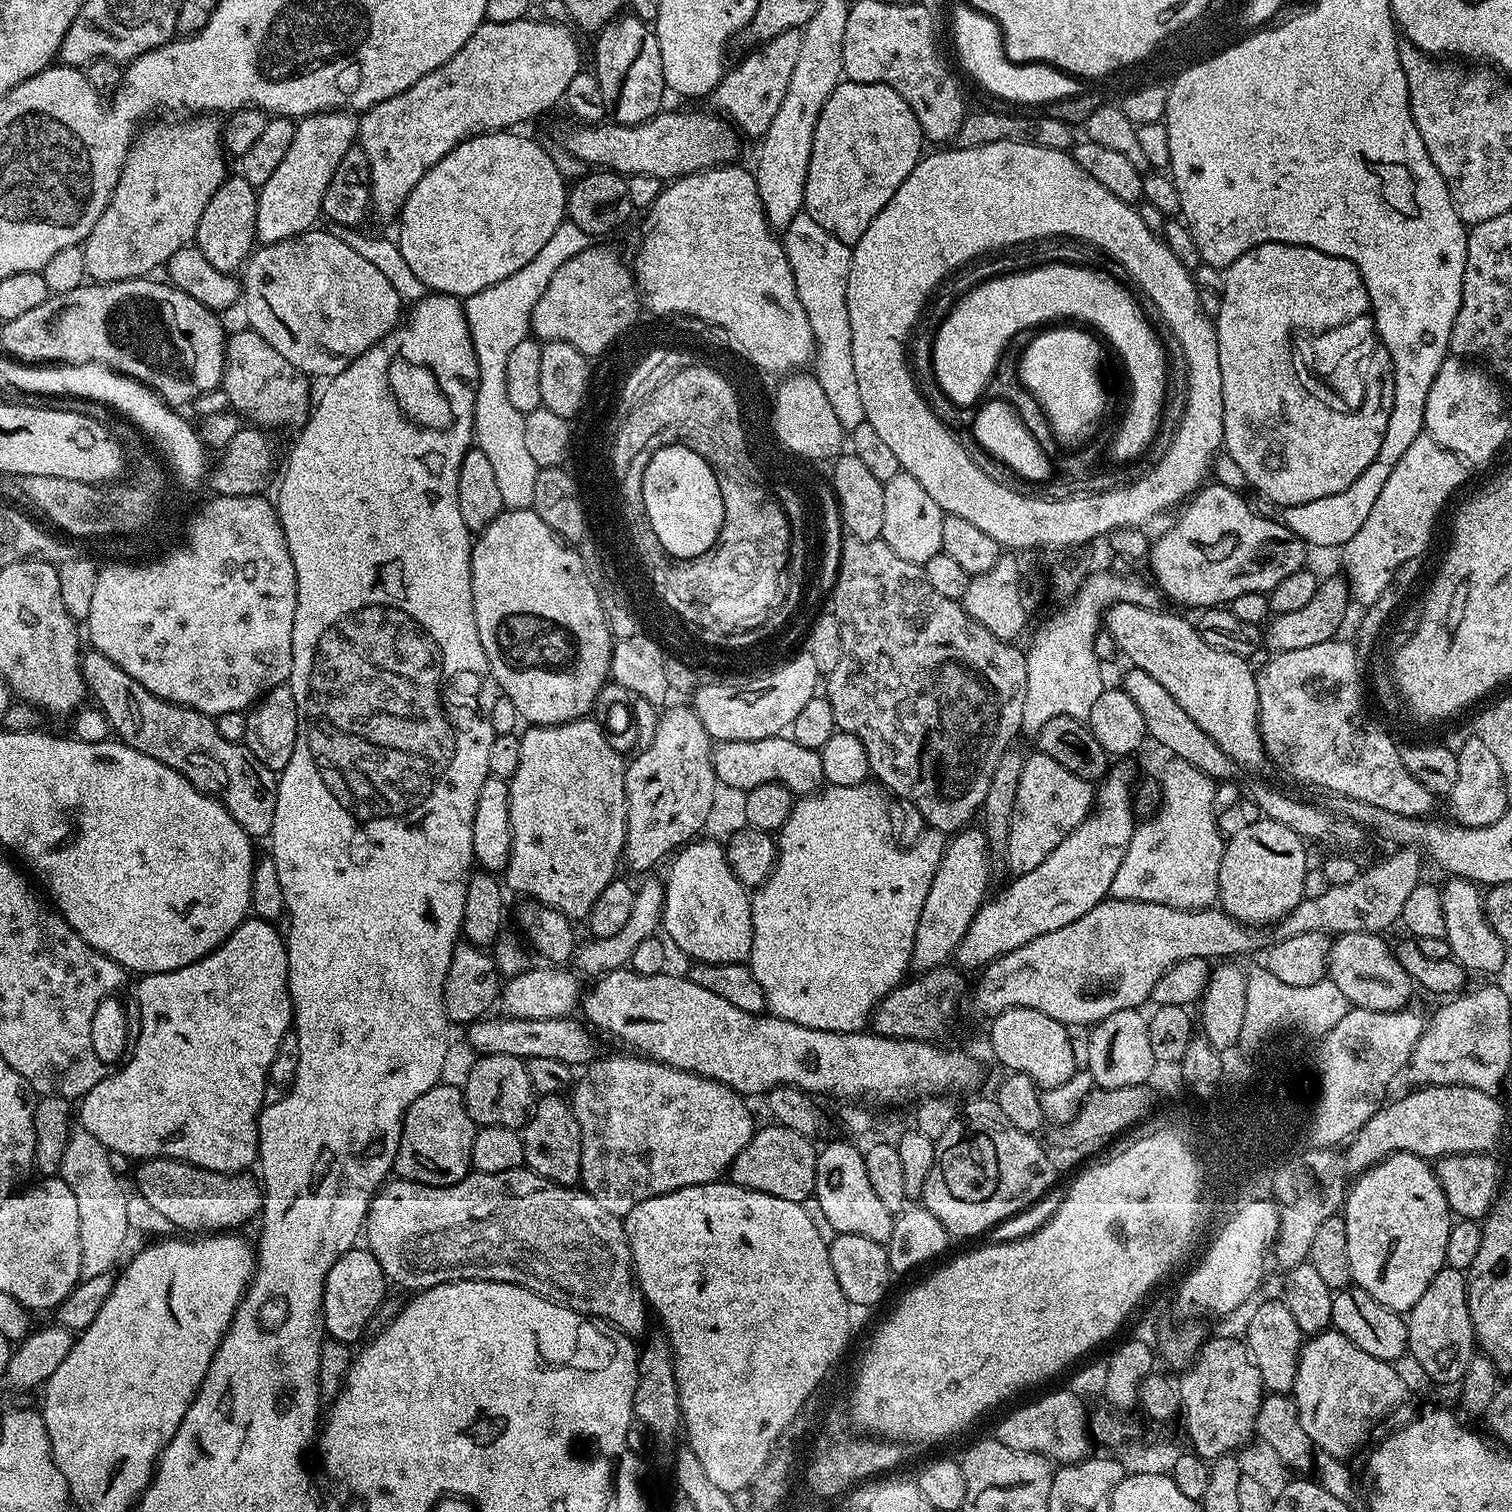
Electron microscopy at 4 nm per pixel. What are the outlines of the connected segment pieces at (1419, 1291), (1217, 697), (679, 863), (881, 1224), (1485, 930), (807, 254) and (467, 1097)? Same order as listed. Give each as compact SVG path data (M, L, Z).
M1396 1152L1386 1157L1373 1168L1359 1173L1351 1181L1342 1205L1342 1215L1346 1222L1346 1250L1350 1254L1352 1284L1366 1290L1370 1298L1378 1298L1382 1306L1395 1312L1406 1314L1422 1298L1426 1286L1430 1286L1434 1274L1446 1267L1446 1242L1450 1242L1450 1230L1454 1223L1454 1213L1442 1194L1433 1165L1423 1156Z
M1130 602L1112 604L1103 613L1102 624L1114 638L1119 655L1125 656L1129 665L1146 670L1154 682L1166 686L1170 698L1174 698L1174 702L1198 722L1202 731L1218 742L1237 769L1260 772L1269 767L1258 727L1260 707L1256 672L1247 659L1210 646L1191 619L1183 620L1172 612L1160 610L1156 606Z
M697 838L684 845L667 861L668 877L663 877L664 919L662 932L669 941L676 943L680 952L693 956L702 964L738 964L752 954L752 902L749 889L730 870L728 853L723 843Z
M828 1144L819 1149L816 1161L818 1170L814 1199L822 1206L830 1226L834 1226L837 1234L862 1234L862 1238L887 1245L894 1213L886 1210L886 1206L882 1206L882 1201L874 1195L870 1174L866 1174L863 1151L852 1144Z
M1452 878L1448 885L1440 888L1442 898L1442 918L1446 918L1446 930L1443 937L1448 941L1452 951L1451 959L1457 960L1469 973L1496 972L1510 956L1502 938L1490 926L1488 916L1484 913L1484 898L1481 889L1471 880Z
M805 211L797 214L794 222L790 222L790 226L783 229L782 243L792 267L798 298L802 302L802 310L806 310L806 318L810 318L810 330L814 334L814 342L816 343L815 378L822 386L822 391L826 393L830 407L834 409L834 418L838 418L838 422L846 430L851 430L854 426L865 423L862 398L858 395L858 378L854 375L852 331L850 330L850 314L846 306L846 282L850 274L852 248L838 238L834 238L834 234L822 230L822 226L818 226L818 222L814 222L814 218L810 218Z
M480 1056L477 1064L468 1072L468 1081L462 1084L464 1109L478 1126L502 1126L523 1129L534 1107L532 1083L528 1077L528 1065L516 1056Z

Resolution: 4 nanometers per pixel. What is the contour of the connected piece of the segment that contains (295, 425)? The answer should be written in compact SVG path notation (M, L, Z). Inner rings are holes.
M251 330L236 332L227 337L224 350L224 379L222 389L228 396L229 405L245 421L264 430L272 428L299 429L308 421L309 377L299 372L266 338ZM248 419L248 420L247 420Z

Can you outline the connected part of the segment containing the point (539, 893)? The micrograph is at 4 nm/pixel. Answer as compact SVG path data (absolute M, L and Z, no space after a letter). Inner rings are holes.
M585 718L571 720L565 724L537 724L525 727L525 732L519 733L520 749L518 750L518 770L514 770L511 780L508 781L510 794L510 830L512 831L512 845L508 855L508 865L504 867L502 880L509 889L521 892L529 901L552 907L567 916L573 922L583 921L590 914L594 902L598 902L598 894L606 890L612 880L617 879L616 867L621 867L624 855L624 839L626 838L626 786L624 785L624 770L626 760L621 753L610 746L608 737L600 729L595 719Z

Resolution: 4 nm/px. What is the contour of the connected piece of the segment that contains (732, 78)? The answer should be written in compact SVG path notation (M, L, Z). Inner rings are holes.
M799 31L783 32L767 41L761 52L750 53L737 68L729 67L719 84L711 89L712 104L717 108L715 111L727 117L745 137L764 137L770 122L774 122L774 114L778 114L778 106L782 106L782 98L786 98L786 86L790 86L790 74L794 74L794 65L798 63L798 50L801 46Z

